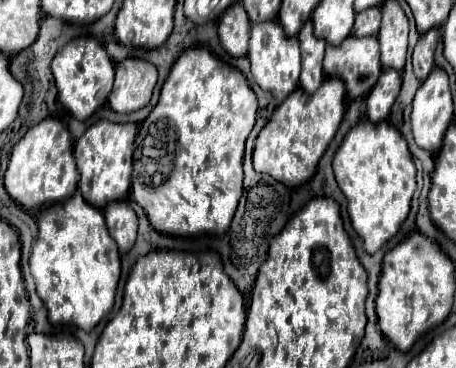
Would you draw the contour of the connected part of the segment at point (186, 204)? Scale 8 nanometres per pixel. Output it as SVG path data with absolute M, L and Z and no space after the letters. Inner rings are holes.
M203 46L187 48L177 58L161 88L157 106L139 126L133 152L131 196L143 206L157 232L173 236L207 232L221 236L229 228L243 188L241 160L245 140L255 124L255 112L255 92L237 68L221 62Z

